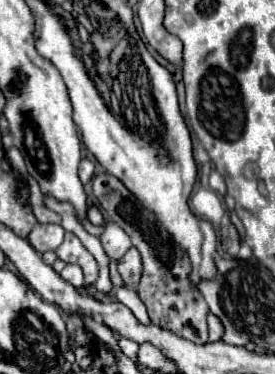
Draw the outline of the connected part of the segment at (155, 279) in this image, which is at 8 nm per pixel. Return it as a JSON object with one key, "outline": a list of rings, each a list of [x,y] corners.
{"outline":[[[101,173],[93,177],[93,195],[99,201],[99,207],[103,209],[103,215],[107,221],[117,223],[125,233],[131,237],[131,243],[139,249],[143,257],[143,277],[139,283],[139,297],[147,305],[149,317],[155,325],[173,331],[175,335],[189,339],[193,343],[207,343],[207,313],[209,307],[199,295],[199,291],[189,283],[187,275],[191,271],[189,259],[175,245],[171,235],[157,223],[155,215],[147,211],[131,191],[113,175]]]}

